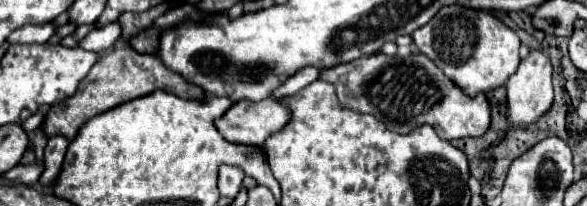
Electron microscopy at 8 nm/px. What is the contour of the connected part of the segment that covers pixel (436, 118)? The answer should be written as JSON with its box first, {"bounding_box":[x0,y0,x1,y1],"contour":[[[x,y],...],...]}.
{"bounding_box":[321,54,491,140],"contour":[[[373,54],[369,58],[359,58],[357,62],[323,70],[321,78],[333,82],[341,106],[371,114],[383,122],[387,130],[397,134],[409,134],[411,130],[429,124],[441,140],[455,140],[481,136],[491,124],[487,96],[467,96],[461,92],[461,88],[451,82],[425,54],[407,58]]]}

